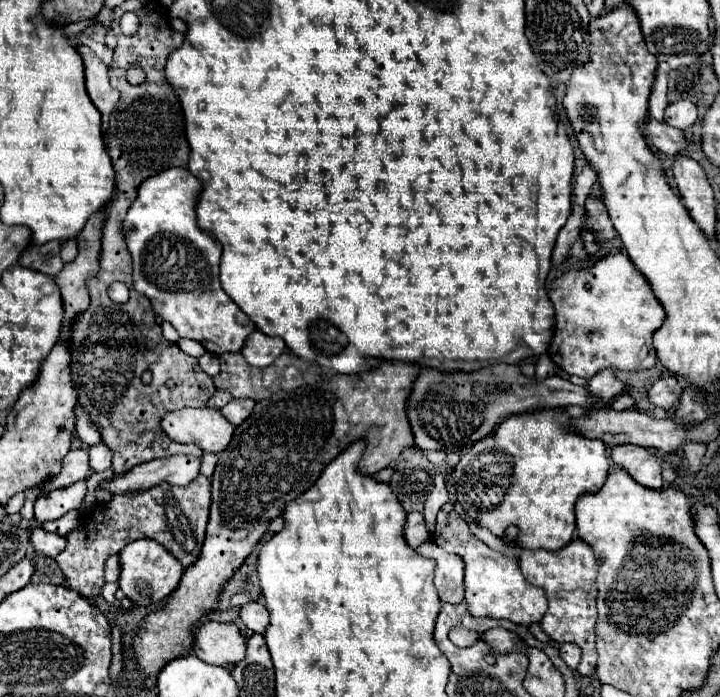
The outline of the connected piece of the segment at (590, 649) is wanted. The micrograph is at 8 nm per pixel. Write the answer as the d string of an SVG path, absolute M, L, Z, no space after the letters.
M575 539L557 553L549 553L543 549L537 549L537 551L523 549L519 557L519 567L531 585L545 589L545 595L549 599L549 609L539 621L541 629L557 643L579 645L583 651L583 657L577 671L581 675L593 675L595 663L597 663L595 631L593 631L597 621L597 607L595 607L597 559L593 557L593 551L589 551L589 545L581 543L581 539Z

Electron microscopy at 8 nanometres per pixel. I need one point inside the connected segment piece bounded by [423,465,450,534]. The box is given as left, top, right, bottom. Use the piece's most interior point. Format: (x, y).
(438, 497)

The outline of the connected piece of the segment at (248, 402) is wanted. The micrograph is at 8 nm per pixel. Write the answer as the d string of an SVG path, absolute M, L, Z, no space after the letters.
M233 399L221 409L221 413L229 419L233 427L239 427L247 419L247 415L253 411L253 407L255 407L253 399Z

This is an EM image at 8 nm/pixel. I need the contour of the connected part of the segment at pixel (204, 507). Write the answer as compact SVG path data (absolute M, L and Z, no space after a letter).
M205 475L195 477L185 487L157 485L137 493L113 495L109 503L97 505L81 515L79 527L67 535L67 547L55 561L63 569L71 589L85 593L85 597L97 597L101 593L105 585L105 561L111 555L119 555L127 543L141 537L159 541L181 561L183 567L189 567L197 561L203 547L209 505L211 479Z

